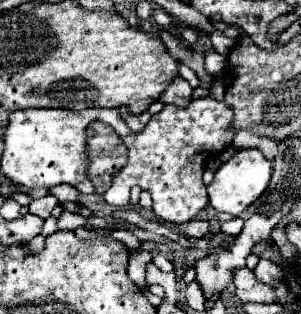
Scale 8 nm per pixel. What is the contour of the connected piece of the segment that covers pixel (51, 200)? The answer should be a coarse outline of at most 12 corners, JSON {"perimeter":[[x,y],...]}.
{"perimeter":[[52,194],[32,200],[28,206],[32,214],[44,218],[58,206]]}

